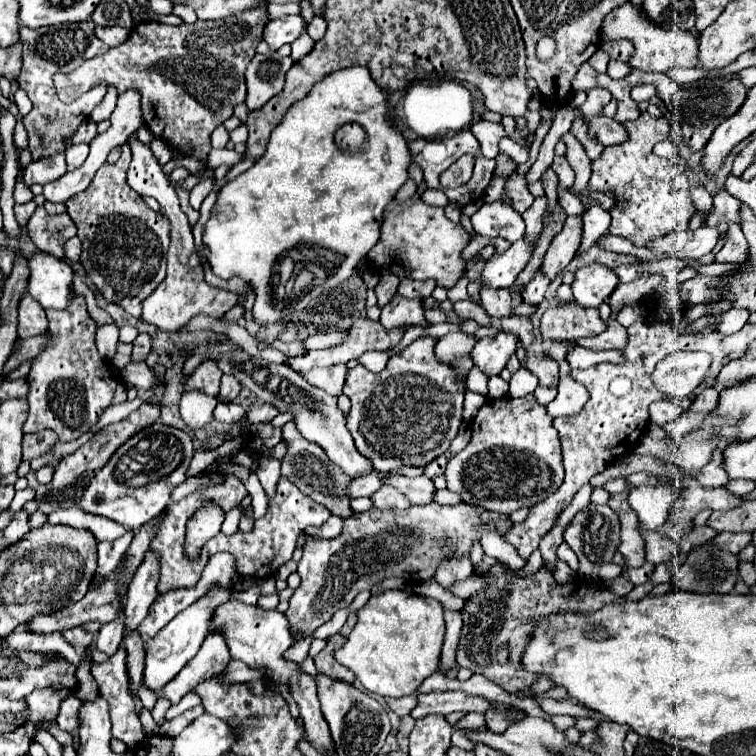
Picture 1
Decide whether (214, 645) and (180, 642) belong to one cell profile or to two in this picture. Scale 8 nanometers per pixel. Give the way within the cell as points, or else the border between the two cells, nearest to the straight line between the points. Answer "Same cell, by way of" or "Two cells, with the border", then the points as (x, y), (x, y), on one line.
Two cells, with the border (158, 694), (178, 675), (186, 666), (186, 663), (196, 656), (208, 634)

